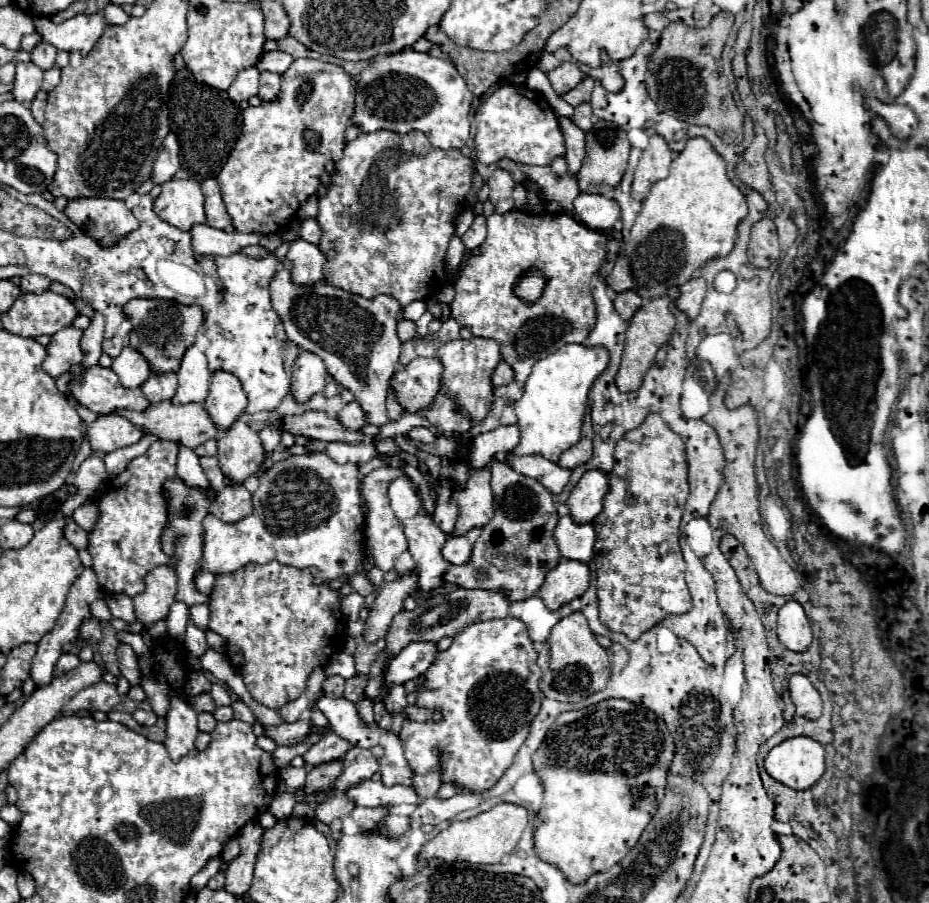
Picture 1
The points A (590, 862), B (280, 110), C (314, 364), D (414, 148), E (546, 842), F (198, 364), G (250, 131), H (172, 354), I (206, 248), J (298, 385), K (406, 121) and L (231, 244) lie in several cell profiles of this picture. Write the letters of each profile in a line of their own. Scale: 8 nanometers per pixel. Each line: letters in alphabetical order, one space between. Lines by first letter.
A E
B G
C J
D
F
H
I L
K

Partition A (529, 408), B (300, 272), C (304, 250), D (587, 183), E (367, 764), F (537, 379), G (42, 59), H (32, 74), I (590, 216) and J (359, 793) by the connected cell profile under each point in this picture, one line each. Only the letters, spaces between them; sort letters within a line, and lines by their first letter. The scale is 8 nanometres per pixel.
A F
B C
D
E
G
H
I
J

